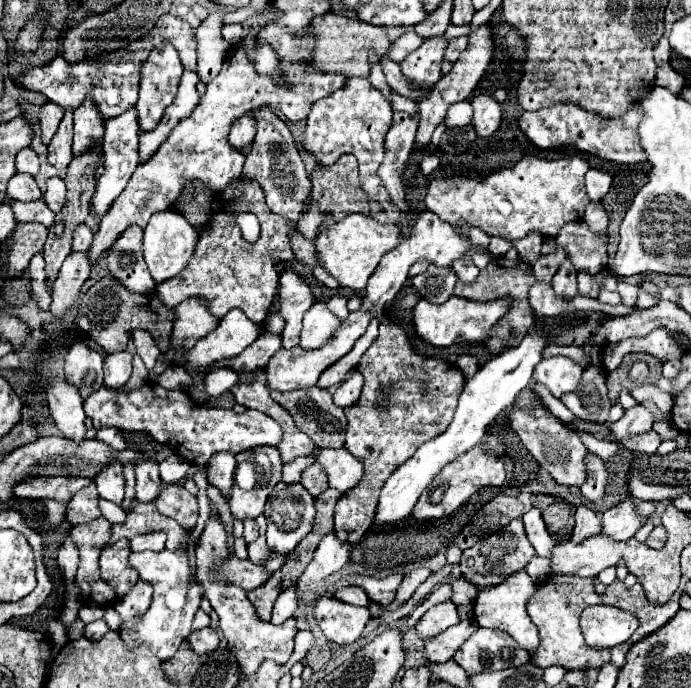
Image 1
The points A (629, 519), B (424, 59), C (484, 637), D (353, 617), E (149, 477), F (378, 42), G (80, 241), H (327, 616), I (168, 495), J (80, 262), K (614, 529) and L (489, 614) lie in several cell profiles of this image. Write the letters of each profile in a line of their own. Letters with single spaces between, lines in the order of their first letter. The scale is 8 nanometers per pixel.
A K
B
C
D H
E
F
G
I
J
L

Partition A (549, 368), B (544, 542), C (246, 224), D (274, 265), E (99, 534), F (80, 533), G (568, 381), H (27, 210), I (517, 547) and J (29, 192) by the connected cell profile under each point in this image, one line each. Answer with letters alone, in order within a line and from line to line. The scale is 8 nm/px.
A G
B
C
D
E F
H
I
J

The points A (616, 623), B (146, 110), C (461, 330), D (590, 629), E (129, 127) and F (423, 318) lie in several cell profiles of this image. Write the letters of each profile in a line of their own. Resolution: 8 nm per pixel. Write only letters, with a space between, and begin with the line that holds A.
A D
B
C F
E

